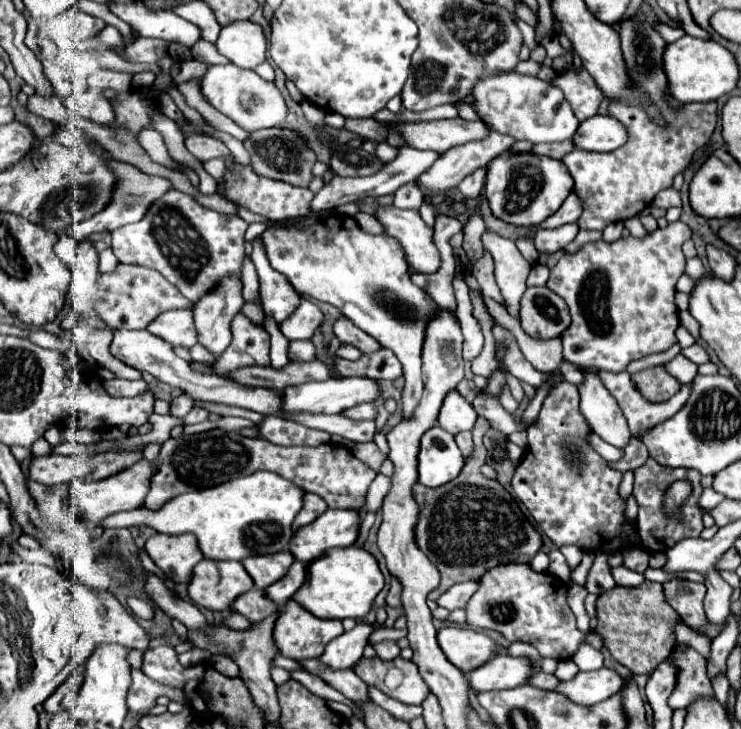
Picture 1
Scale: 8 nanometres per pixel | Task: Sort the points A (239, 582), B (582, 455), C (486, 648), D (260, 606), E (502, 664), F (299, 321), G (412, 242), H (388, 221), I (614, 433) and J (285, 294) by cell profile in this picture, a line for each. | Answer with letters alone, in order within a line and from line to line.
A
B
C
D
E
F
G H
I
J

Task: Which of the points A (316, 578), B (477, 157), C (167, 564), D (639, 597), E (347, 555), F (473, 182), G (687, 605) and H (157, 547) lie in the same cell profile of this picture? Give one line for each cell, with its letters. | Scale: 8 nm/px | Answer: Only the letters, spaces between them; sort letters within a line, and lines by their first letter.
A E
B
C H
D
F
G

